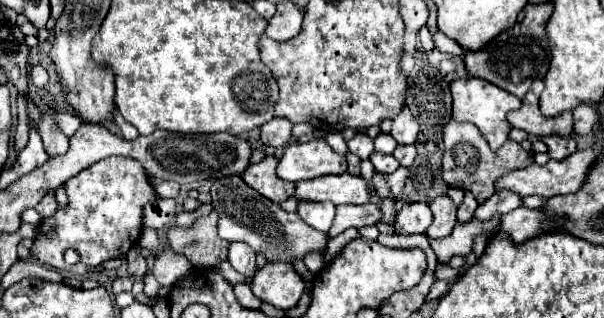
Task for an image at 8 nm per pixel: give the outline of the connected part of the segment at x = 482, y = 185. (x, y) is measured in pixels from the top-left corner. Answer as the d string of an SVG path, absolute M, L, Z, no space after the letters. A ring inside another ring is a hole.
M450 120L444 126L444 158L442 158L442 178L446 180L448 186L460 186L476 196L478 202L484 202L494 194L494 180L506 172L512 172L516 168L526 168L534 162L532 154L524 150L522 158L522 146L514 140L508 140L500 150L492 152L488 142L484 142L480 130L472 124L466 122L456 122Z

